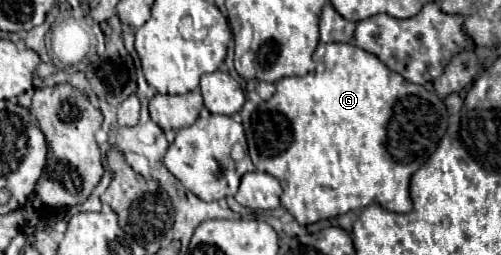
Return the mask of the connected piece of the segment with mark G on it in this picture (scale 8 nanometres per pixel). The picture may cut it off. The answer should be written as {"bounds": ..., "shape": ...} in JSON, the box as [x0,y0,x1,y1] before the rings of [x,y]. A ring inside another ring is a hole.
{"bounds":[247,43,447,225],"shape":[[[319,43],[313,59],[317,63],[317,69],[313,73],[307,73],[305,77],[285,77],[285,79],[277,81],[275,83],[277,85],[275,95],[257,107],[257,111],[253,115],[255,129],[253,129],[253,125],[247,129],[249,153],[251,153],[255,169],[265,171],[265,173],[279,179],[279,183],[283,187],[281,205],[297,219],[299,225],[309,225],[309,223],[315,223],[321,219],[337,217],[337,215],[343,215],[347,211],[363,209],[363,207],[373,205],[373,203],[379,203],[381,207],[385,207],[387,211],[393,211],[393,213],[409,213],[413,209],[413,201],[409,197],[411,175],[437,149],[437,143],[441,141],[441,137],[445,135],[445,129],[447,129],[447,111],[445,111],[443,99],[439,99],[433,91],[427,91],[423,85],[409,83],[407,79],[403,79],[395,71],[389,71],[385,67],[385,63],[381,63],[373,53],[367,53],[367,51],[363,51],[351,43]]]}

